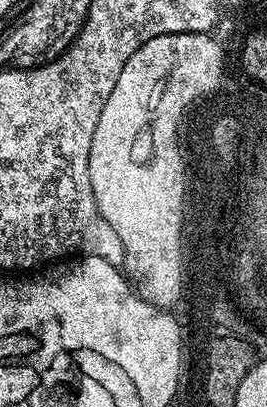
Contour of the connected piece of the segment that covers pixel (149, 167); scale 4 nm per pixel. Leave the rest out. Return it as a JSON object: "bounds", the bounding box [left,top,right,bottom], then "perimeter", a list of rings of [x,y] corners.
{"bounds":[88,31,219,309],"perimeter":[[[201,31],[195,35],[189,33],[168,33],[160,37],[152,37],[152,41],[144,41],[132,57],[128,57],[128,65],[124,65],[123,71],[120,72],[119,79],[116,80],[116,86],[112,89],[112,94],[108,101],[104,101],[104,110],[100,113],[100,121],[96,121],[96,133],[92,133],[92,149],[88,153],[88,177],[92,181],[92,193],[104,221],[116,229],[116,237],[120,237],[120,245],[124,249],[125,274],[135,291],[146,299],[153,307],[163,309],[173,308],[173,303],[184,295],[184,289],[178,286],[178,263],[184,259],[182,252],[182,206],[186,203],[186,178],[188,171],[178,167],[178,155],[174,155],[174,117],[193,95],[198,95],[205,88],[212,86],[219,73],[219,40],[213,34]]]}

